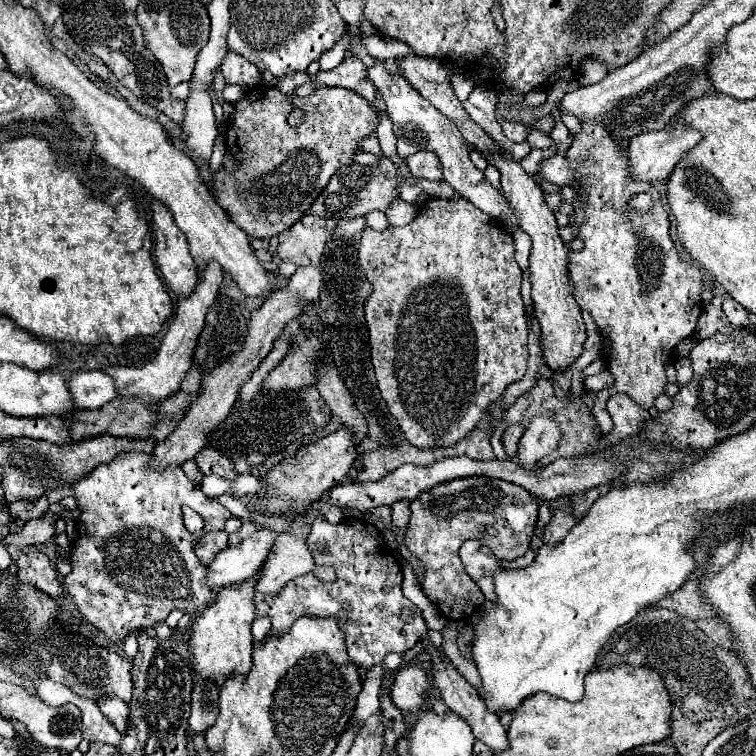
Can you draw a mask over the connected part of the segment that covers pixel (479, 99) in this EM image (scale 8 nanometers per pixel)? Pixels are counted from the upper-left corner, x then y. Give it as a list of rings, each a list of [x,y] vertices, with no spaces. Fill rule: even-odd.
[[[477,86],[473,90],[473,94],[463,102],[463,108],[469,112],[471,120],[481,126],[499,146],[501,150],[509,152],[513,156],[515,162],[519,162],[521,158],[525,158],[529,154],[529,146],[525,142],[521,144],[515,144],[511,142],[503,130],[501,130],[501,124],[495,120],[495,104],[497,104],[497,94],[493,88],[487,88],[487,86]]]

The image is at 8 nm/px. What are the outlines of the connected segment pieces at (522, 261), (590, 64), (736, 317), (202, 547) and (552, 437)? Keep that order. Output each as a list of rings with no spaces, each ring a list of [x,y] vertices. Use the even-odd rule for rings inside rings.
[[[517,229],[513,234],[515,244],[515,259],[523,272],[529,270],[529,256],[531,253],[532,242],[531,238]]]
[[[589,58],[581,64],[581,74],[579,74],[579,84],[587,86],[587,84],[597,84],[607,76],[607,68],[603,64],[599,64],[597,60]]]
[[[729,296],[723,300],[723,312],[725,312],[729,324],[739,326],[739,328],[749,328],[751,326],[749,312],[741,304],[737,304],[733,298],[729,298]]]
[[[225,530],[209,532],[195,544],[195,554],[199,556],[199,560],[213,560],[217,552],[227,546],[227,540],[229,540],[229,534]]]
[[[537,414],[529,422],[523,438],[519,440],[517,460],[521,464],[525,464],[527,468],[531,468],[543,456],[547,456],[553,450],[557,450],[561,438],[563,438],[563,432],[561,432],[559,424],[553,418],[547,418],[547,416]]]

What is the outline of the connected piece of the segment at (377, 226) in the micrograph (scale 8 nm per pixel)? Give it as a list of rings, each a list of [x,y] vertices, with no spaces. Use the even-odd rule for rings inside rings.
[[[371,212],[365,218],[367,218],[367,226],[371,226],[373,230],[385,230],[389,226],[389,222],[387,222],[383,212]]]

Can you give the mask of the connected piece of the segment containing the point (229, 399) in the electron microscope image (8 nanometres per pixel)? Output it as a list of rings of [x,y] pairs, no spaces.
[[[309,264],[309,266],[301,266],[295,270],[295,274],[289,278],[287,286],[271,292],[267,296],[267,300],[263,302],[263,306],[259,310],[251,312],[251,324],[249,324],[249,336],[245,340],[245,348],[241,352],[237,352],[235,356],[231,356],[229,362],[217,366],[203,382],[201,382],[201,390],[199,396],[195,398],[195,402],[189,406],[185,418],[181,420],[179,428],[165,440],[159,442],[153,450],[153,464],[159,468],[161,466],[169,466],[169,464],[183,464],[189,458],[195,458],[197,450],[203,450],[203,446],[207,446],[207,436],[211,436],[211,432],[217,428],[219,422],[223,422],[237,398],[237,390],[239,386],[251,376],[251,372],[259,366],[259,362],[269,354],[273,340],[279,336],[279,332],[283,330],[283,326],[297,318],[303,310],[303,302],[317,302],[319,294],[323,288],[323,276],[319,270],[319,264]]]

